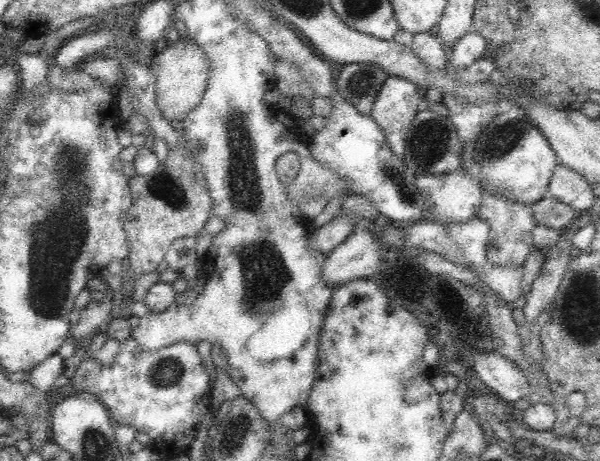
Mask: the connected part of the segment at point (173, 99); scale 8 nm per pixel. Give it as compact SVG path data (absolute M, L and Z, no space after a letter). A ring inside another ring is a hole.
M183 34L176 45L167 48L154 57L154 76L157 91L157 105L162 117L169 123L182 121L196 106L200 104L205 93L209 75L210 64L206 54L194 43L192 38Z

